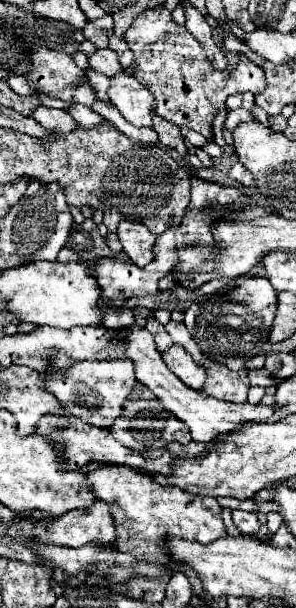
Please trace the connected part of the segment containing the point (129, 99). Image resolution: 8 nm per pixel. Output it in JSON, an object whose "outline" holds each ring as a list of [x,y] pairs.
{"outline":[[[125,73],[113,75],[107,95],[125,121],[137,127],[151,127],[153,95],[135,77]]]}

